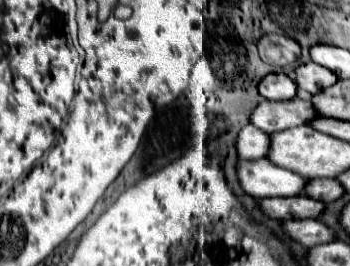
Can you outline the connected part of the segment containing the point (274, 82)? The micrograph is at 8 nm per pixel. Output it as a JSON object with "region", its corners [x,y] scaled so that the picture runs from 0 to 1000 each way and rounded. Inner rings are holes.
{"region":[[[769,274],[746,297],[740,350],[774,380],[814,380],[849,357],[849,327],[843,305],[826,297],[814,274]]]}

